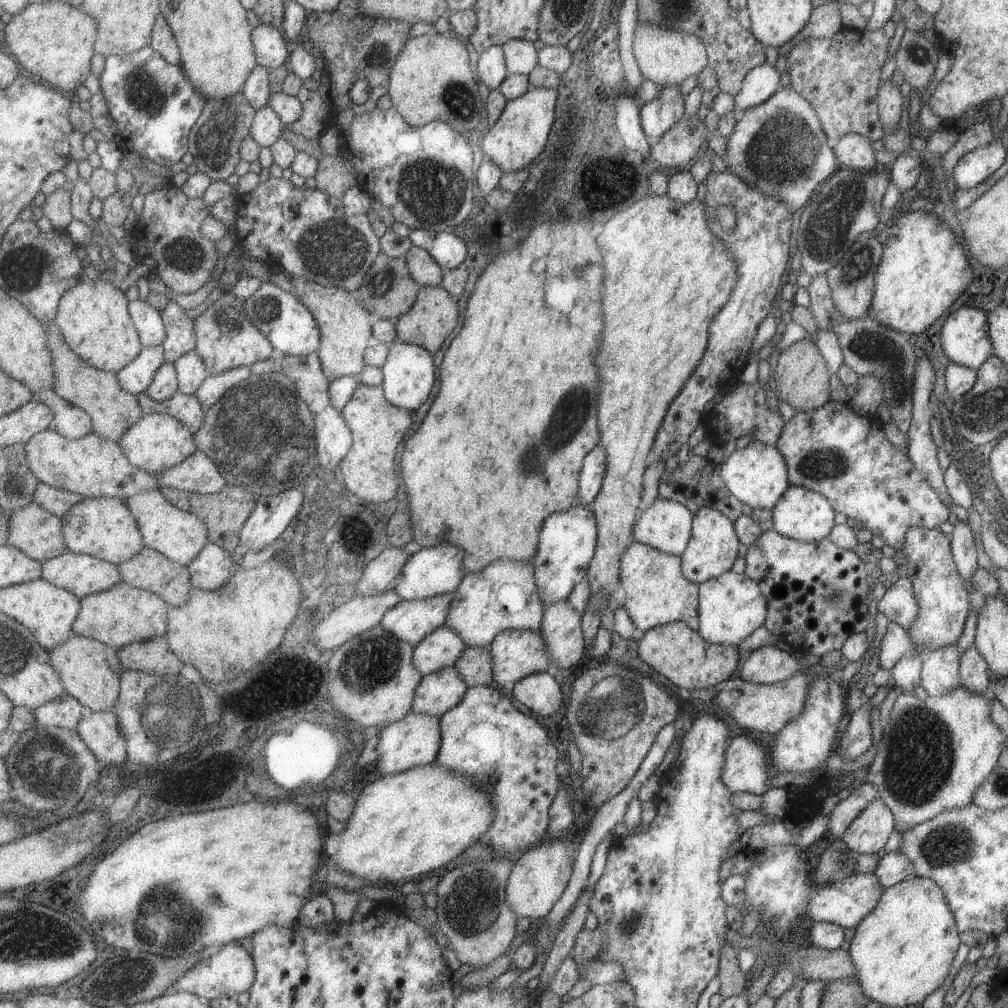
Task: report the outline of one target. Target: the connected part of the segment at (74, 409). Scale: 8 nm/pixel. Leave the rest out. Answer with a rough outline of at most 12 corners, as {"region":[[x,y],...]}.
{"region":[[56,389],[38,400],[55,410],[55,428],[69,439],[96,432],[93,416]]}

